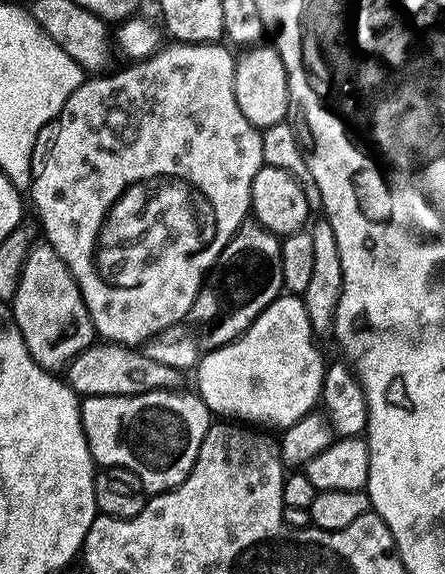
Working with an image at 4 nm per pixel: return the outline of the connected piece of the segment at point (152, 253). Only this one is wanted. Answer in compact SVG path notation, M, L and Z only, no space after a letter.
M171 42L166 46L160 47L151 53L150 56L138 61L128 63L128 68L123 68L120 72L115 72L112 76L103 76L107 74L95 74L90 78L84 79L82 84L77 86L77 90L73 90L73 94L69 94L69 98L65 102L65 106L59 111L57 117L57 125L59 129L55 132L55 141L51 144L51 149L47 152L47 161L43 164L43 169L34 173L29 189L31 195L31 204L35 207L35 212L39 215L39 224L43 227L46 243L53 246L53 250L57 250L57 254L61 254L61 258L67 263L67 269L73 274L73 278L77 282L77 286L81 290L81 294L85 298L85 306L89 310L92 322L95 323L95 331L104 341L113 344L126 344L128 346L143 346L148 340L159 335L160 332L166 330L169 326L186 321L191 315L191 307L197 298L199 289L203 287L209 273L214 269L217 258L221 254L221 250L225 250L225 246L235 236L241 225L248 219L251 211L251 187L253 186L253 178L257 178L257 170L263 167L262 156L262 138L263 133L260 129L255 128L249 122L249 118L245 118L245 114L241 114L241 106L237 106L237 98L233 90L233 82L235 81L235 62L236 57L231 56L232 49L224 46L222 43L214 44L184 44L182 42Z

